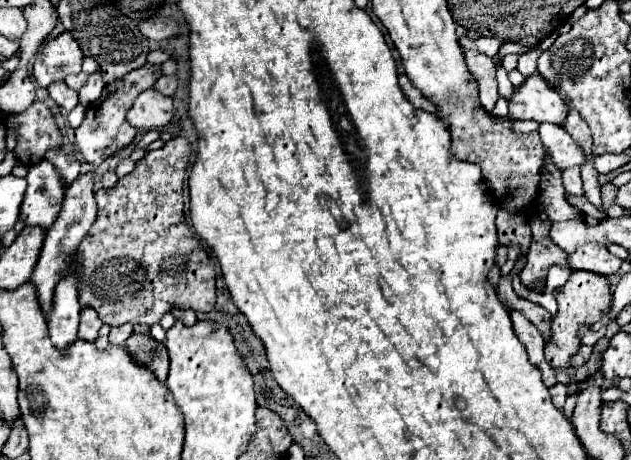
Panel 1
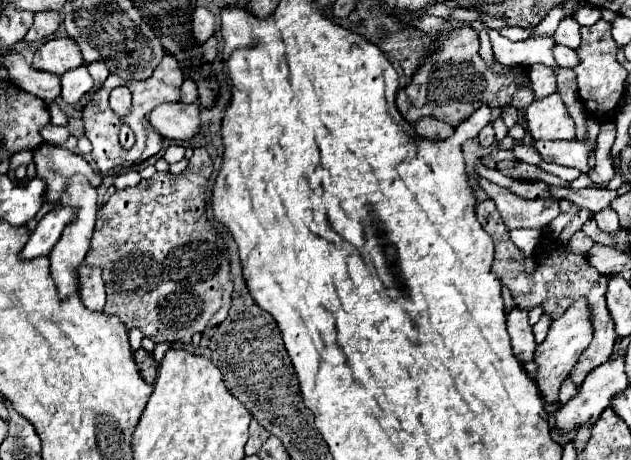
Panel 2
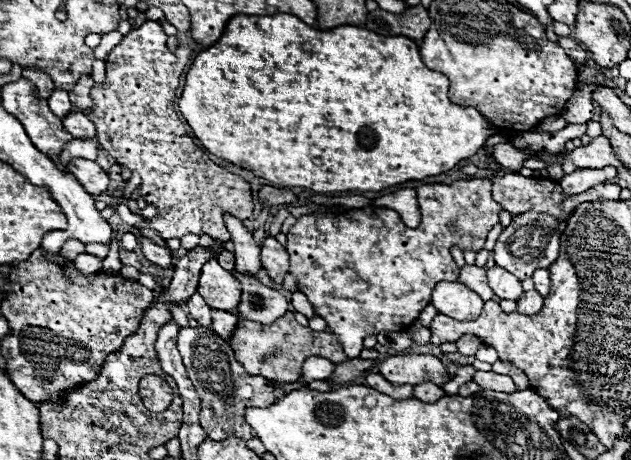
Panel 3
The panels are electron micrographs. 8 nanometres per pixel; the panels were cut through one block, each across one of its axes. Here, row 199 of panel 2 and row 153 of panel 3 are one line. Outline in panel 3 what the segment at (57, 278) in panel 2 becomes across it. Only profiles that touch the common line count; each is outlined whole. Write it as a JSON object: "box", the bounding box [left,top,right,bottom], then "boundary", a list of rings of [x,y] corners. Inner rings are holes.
{"box":[60,140,98,168],"boundary":[[[74,140],[68,142],[68,146],[60,154],[60,164],[66,168],[74,158],[84,158],[84,160],[96,160],[98,152],[98,140]]]}

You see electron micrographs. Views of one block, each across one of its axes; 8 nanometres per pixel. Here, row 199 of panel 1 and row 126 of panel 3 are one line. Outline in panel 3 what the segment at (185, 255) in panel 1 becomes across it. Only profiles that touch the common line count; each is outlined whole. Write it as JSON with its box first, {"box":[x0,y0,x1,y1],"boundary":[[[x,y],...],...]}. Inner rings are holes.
{"box":[88,20,252,242],"boundary":[[[146,20],[140,28],[128,32],[106,58],[106,82],[94,86],[92,100],[96,108],[88,118],[98,130],[98,142],[128,170],[138,170],[142,176],[142,196],[154,204],[160,214],[150,220],[150,228],[158,230],[164,240],[182,238],[188,232],[210,234],[210,238],[228,242],[230,234],[224,226],[224,212],[240,220],[252,216],[250,184],[236,174],[214,164],[204,150],[186,134],[174,110],[174,96],[180,76],[186,68],[192,48],[178,44],[172,54],[166,48],[168,36],[158,22]]]}

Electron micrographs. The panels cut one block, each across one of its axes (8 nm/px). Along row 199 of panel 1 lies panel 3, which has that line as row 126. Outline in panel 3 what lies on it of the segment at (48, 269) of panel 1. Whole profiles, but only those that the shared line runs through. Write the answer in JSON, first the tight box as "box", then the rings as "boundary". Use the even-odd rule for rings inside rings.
{"box":[64,112,96,138],"boundary":[[[70,112],[64,120],[64,128],[74,136],[74,138],[96,138],[96,128],[94,124],[88,120],[86,114],[82,112]]]}

